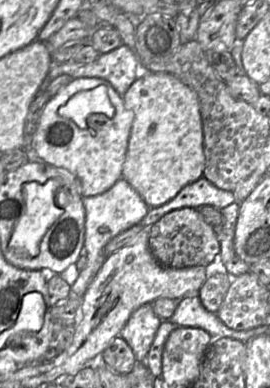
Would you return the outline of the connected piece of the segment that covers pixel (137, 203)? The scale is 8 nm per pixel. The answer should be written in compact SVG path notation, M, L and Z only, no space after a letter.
M123 177L106 192L83 197L83 203L85 207L84 246L87 253L87 262L72 285L73 293L80 297L84 296L107 258L104 253L105 245L116 235L136 224L140 224L150 209L138 192Z

